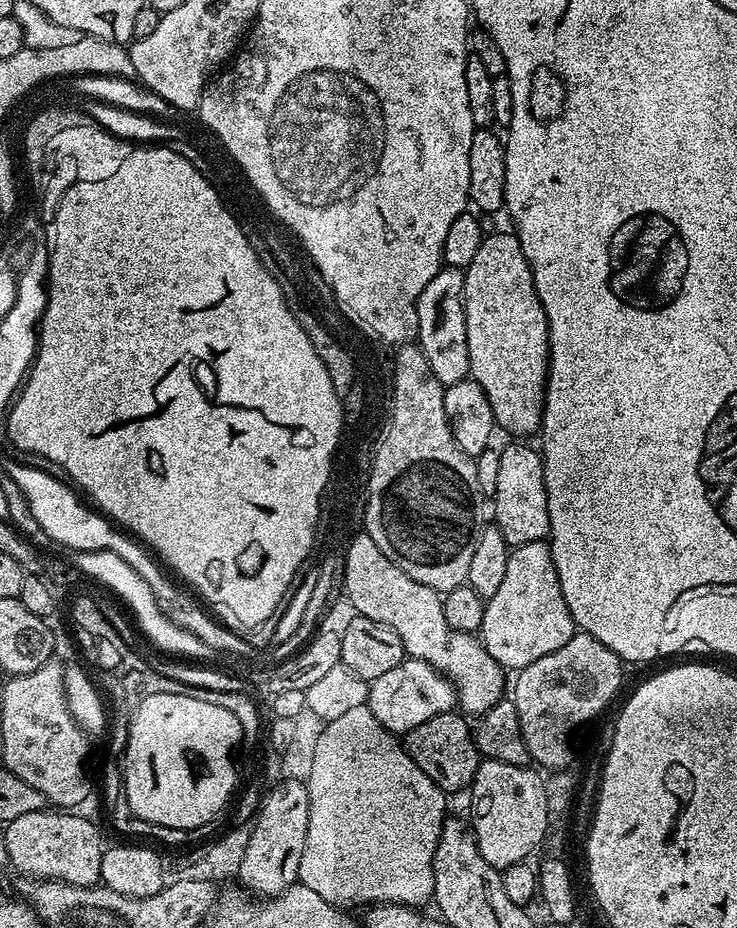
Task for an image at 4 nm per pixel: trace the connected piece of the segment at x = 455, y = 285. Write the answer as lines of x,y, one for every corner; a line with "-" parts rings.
441,267
426,290
416,300
418,314
418,330
416,340
426,358
430,362
430,370
442,385
462,382
469,379
470,350
466,342
466,314
464,313
464,269

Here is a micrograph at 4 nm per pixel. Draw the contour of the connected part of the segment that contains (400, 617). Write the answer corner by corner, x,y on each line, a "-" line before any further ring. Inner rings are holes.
366,534
351,537
352,545
346,548
344,557
344,575
342,588
348,591
348,600
356,607
359,615
374,622
390,626
402,638
405,653
413,660
424,660
434,670
452,681
456,689
458,708
461,713
479,714
491,704
505,699
506,670
485,650
483,644
471,632
459,632
446,626
446,614
442,614
444,605
441,593
430,586
422,586
410,574
398,570
382,550

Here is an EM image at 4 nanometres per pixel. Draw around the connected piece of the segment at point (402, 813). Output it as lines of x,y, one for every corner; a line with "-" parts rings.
367,703
347,711
346,714
339,715
338,718
327,721
314,741
316,741
316,745
312,748
312,761
308,764
308,776
306,775
308,797
310,798
310,826
306,834
306,850
302,850
299,883
310,886
310,890
314,890
314,894
322,894
322,898
326,898
337,906
349,906
348,904
364,904
363,906
374,904
423,905
423,900
427,901
434,890
432,859
446,819
444,811
447,810
448,804
444,801
447,800
445,792
430,778
426,778
426,774
422,774
422,770
418,770
416,763
408,757
408,751
404,749
403,743
393,733
384,729
378,722
378,718
374,718
374,714
370,714

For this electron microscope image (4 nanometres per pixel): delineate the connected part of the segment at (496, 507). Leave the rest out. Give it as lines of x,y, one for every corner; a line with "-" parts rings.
508,442
505,448
499,449
498,458
498,486
496,492
490,497
492,512
496,515
494,526
506,538
509,549
518,546
526,546
526,542
547,541
550,530
550,510
548,509
548,495
546,494
546,482
544,481
544,458
535,447
528,445
528,442

